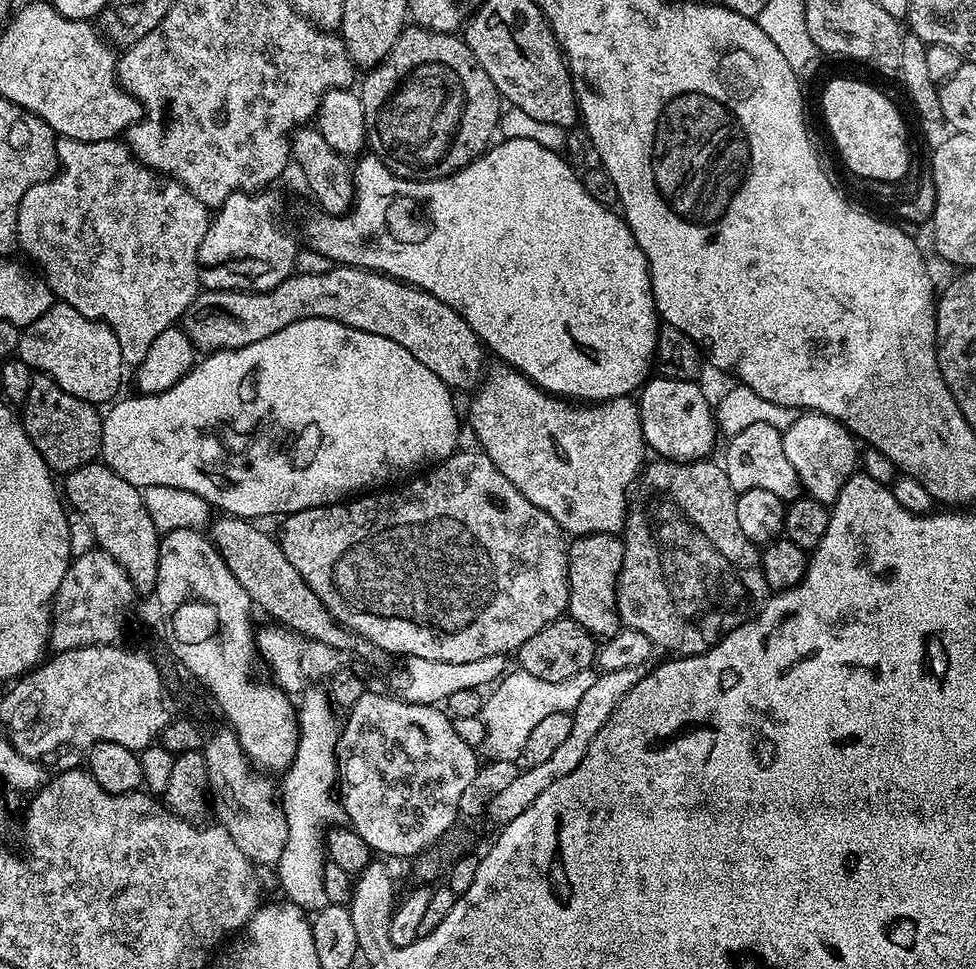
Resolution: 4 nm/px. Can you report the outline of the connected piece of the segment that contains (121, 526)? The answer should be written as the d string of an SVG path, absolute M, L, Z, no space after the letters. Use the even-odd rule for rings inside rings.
M103 462L83 464L81 468L67 473L63 480L63 499L75 511L90 518L99 551L110 554L110 558L114 558L114 562L118 562L122 570L126 570L137 593L155 593L161 533L157 532L146 510L141 489L126 482L126 478L114 474L114 470L110 470Z

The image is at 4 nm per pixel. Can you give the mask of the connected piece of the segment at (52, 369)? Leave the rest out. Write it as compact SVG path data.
M53 303L42 318L21 331L18 358L26 362L33 373L54 378L66 394L74 394L74 398L82 398L82 402L108 406L121 395L120 379L126 365L122 350L118 350L118 338L114 338L107 324L78 314L69 304Z

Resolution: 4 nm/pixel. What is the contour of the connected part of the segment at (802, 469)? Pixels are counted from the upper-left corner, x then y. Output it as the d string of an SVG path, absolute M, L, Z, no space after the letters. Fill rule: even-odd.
M810 411L797 415L795 422L783 429L782 435L786 458L798 474L801 489L813 500L829 506L835 505L839 501L842 486L848 484L858 468L856 437L839 420L824 416L821 412Z

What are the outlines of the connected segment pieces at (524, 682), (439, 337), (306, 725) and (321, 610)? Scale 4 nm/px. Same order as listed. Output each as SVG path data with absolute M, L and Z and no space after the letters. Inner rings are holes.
M592 668L578 670L578 674L562 682L542 682L542 678L534 678L534 674L526 674L519 670L511 672L509 671L487 693L484 708L479 714L486 726L483 751L488 752L486 754L488 760L519 761L524 755L526 742L530 739L534 726L538 726L542 718L547 718L555 712L571 714L582 699L582 694L586 694L586 690L594 686L597 677Z
M330 266L325 272L297 271L278 286L268 292L214 292L201 291L182 317L182 327L190 338L192 347L204 354L221 352L224 348L241 348L250 346L250 342L262 342L262 338L270 338L270 334L278 334L278 330L286 330L294 322L302 322L306 318L326 318L334 322L342 322L351 328L366 330L370 334L382 334L382 338L390 338L390 342L398 342L402 350L410 350L426 370L434 370L438 378L447 388L475 389L484 379L486 349L474 334L471 326L458 315L453 308L446 306L429 292L415 288L412 284L403 284L393 276L384 276L380 272L370 272L366 268L351 266Z
M309 687L303 693L302 699L304 708L302 704L298 712L298 750L292 765L282 776L282 807L288 827L286 846L282 846L280 861L274 866L274 872L280 879L280 888L284 891L283 899L296 904L308 914L315 914L329 904L326 890L322 890L322 870L326 863L326 836L322 829L332 816L333 792L338 784L336 747L340 741L342 724L339 719L336 721L337 709L323 687Z
M227 514L219 517L221 520L213 519L210 524L210 539L220 552L221 558L226 562L230 574L238 578L242 590L252 599L253 605L260 608L275 623L291 628L293 632L307 637L308 640L317 640L326 646L336 649L337 653L357 652L362 659L370 664L384 664L390 660L389 653L374 646L366 638L362 638L357 632L343 628L336 619L326 610L322 598L306 586L302 574L294 570L290 558L280 548L275 539L272 540L260 528L255 528L253 521L248 518L230 516Z

